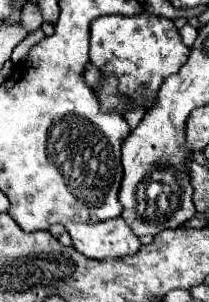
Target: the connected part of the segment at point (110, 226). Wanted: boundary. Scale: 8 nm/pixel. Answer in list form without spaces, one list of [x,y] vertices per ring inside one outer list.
[[[107,219],[101,223],[69,223],[67,231],[73,239],[73,247],[97,261],[105,259],[123,259],[127,255],[135,255],[141,247],[139,239],[133,235],[129,225],[117,219]]]

